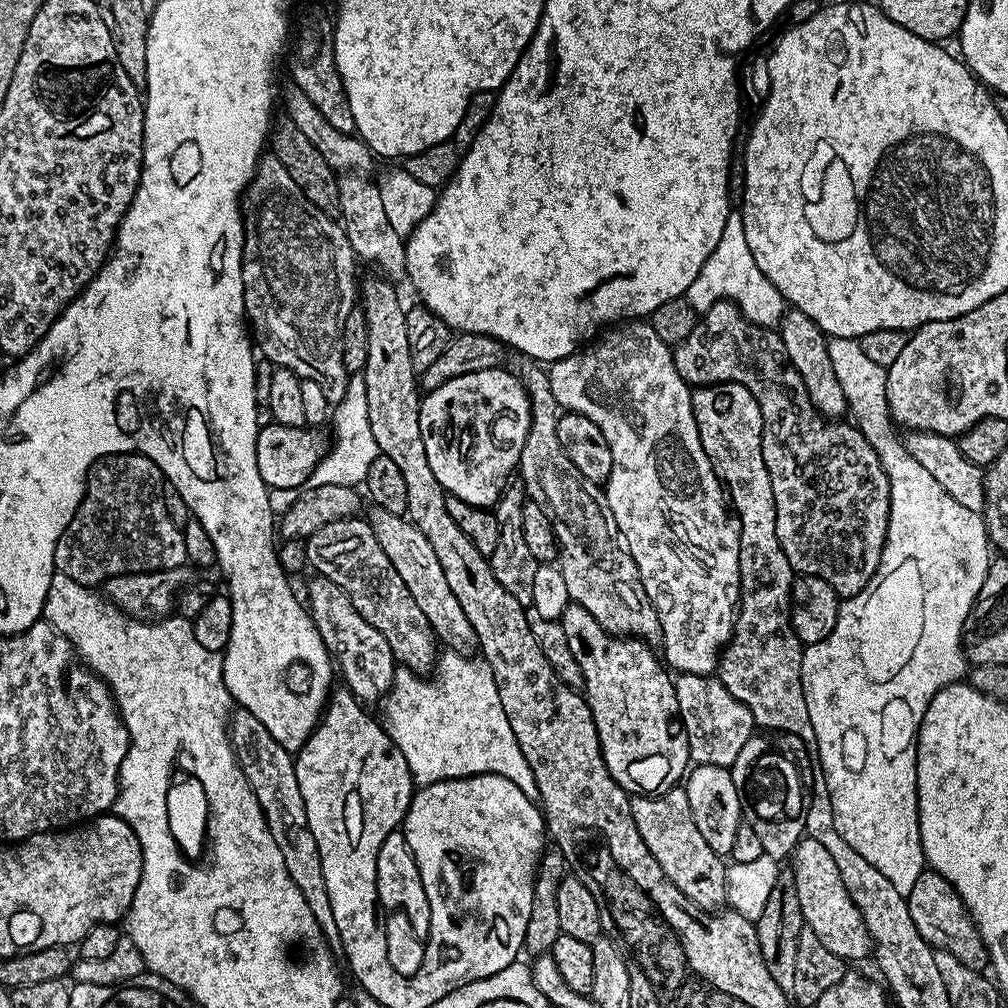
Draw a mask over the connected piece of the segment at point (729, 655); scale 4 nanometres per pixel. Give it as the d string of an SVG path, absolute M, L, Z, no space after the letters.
M733 382L731 384L706 384L697 387L692 394L692 409L694 410L694 418L698 422L698 434L702 442L702 450L706 450L706 458L710 458L710 466L714 470L716 477L720 479L721 485L726 489L727 495L730 497L731 507L734 509L735 515L740 522L740 603L736 613L736 625L732 627L732 638L720 654L718 678L726 686L726 690L730 690L730 694L734 694L734 698L738 698L738 702L742 702L748 707L752 715L752 723L757 729L767 730L769 733L786 732L789 736L794 736L797 740L801 740L806 746L815 745L814 726L810 722L810 710L806 710L806 698L802 690L802 654L804 653L804 648L801 645L800 639L794 634L790 615L794 573L790 562L786 558L786 554L782 550L782 546L778 542L774 490L772 489L772 479L766 470L766 462L762 454L762 446L766 443L766 413L760 407L757 393L749 385L739 382Z

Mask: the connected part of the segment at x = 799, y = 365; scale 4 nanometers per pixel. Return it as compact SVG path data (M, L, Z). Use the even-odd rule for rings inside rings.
M789 307L778 325L780 341L785 354L790 358L792 369L802 378L802 386L806 386L806 394L810 402L821 416L836 422L840 415L848 412L846 394L842 394L842 386L838 386L838 378L834 378L834 366L830 363L830 352L826 334L802 310Z

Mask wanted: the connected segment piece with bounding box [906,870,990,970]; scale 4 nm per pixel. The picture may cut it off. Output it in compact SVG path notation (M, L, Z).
M926 870L914 882L910 894L906 897L910 906L910 918L914 918L914 926L918 926L918 934L926 938L933 949L949 952L965 963L967 966L984 970L989 967L988 947L978 930L978 926L968 913L968 907L962 902L962 898L938 873Z

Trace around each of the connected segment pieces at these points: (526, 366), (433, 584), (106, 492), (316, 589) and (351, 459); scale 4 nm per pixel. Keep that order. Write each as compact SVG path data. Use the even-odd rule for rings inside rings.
M527 358L519 362L518 375L528 391L532 417L526 446L522 446L518 476L531 503L542 506L546 518L550 518L558 545L558 567L562 578L566 578L569 601L590 610L590 614L598 618L598 626L610 633L642 640L649 646L659 645L662 641L660 619L642 586L638 566L620 539L614 510L608 505L608 493L601 485L590 482L590 478L566 458L566 450L562 450L562 442L558 442L562 409L554 398L554 390L550 390L547 371Z
M378 507L371 509L370 523L374 530L374 538L378 538L378 546L386 550L386 558L398 570L398 578L406 582L406 590L410 590L410 598L418 602L418 610L426 614L437 641L449 644L452 650L468 650L476 644L474 626L462 614L462 606L458 606L458 598L454 598L454 590L450 590L446 583L446 574L442 571L442 565L438 563L438 554L434 554L434 546L430 546L426 534L418 530L418 526L411 520L398 514L390 514L390 510L382 510Z
M118 452L93 464L88 472L82 502L62 538L58 538L56 571L66 574L66 578L74 578L79 584L100 586L105 580L125 576L128 572L163 572L165 568L185 567L188 555L184 533L167 517L163 488L158 466L138 452Z
M316 574L308 584L307 607L312 614L312 621L322 634L322 642L328 647L328 654L332 657L338 676L342 679L343 687L352 691L353 696L360 701L361 705L379 705L392 688L392 679L398 667L394 654L390 650L390 642L358 614L354 602L350 602L347 594L334 582L326 577Z
M349 375L346 394L342 402L335 405L330 417L330 428L336 431L336 441L330 444L321 461L308 476L307 487L314 486L353 486L363 485L370 470L370 462L380 455L380 448L374 442L374 433L370 431L370 410L366 407L366 382L363 375Z

